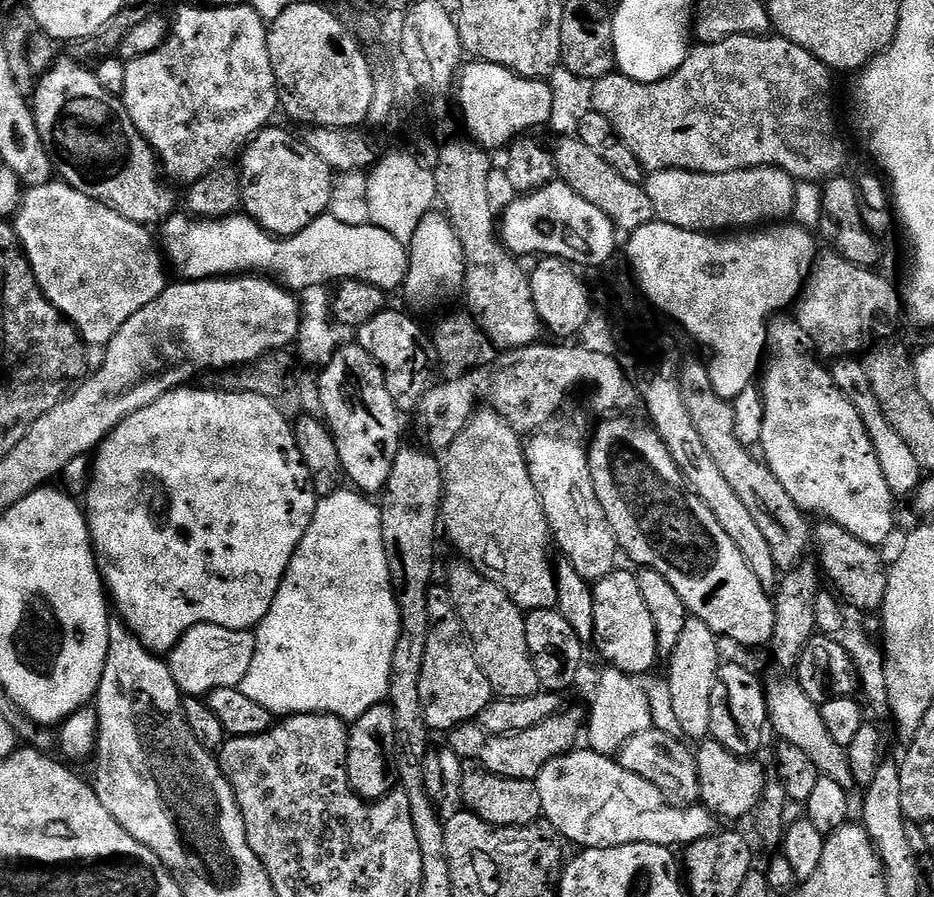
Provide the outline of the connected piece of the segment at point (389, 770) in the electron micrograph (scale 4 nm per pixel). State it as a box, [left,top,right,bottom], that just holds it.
[346,703,397,800]

